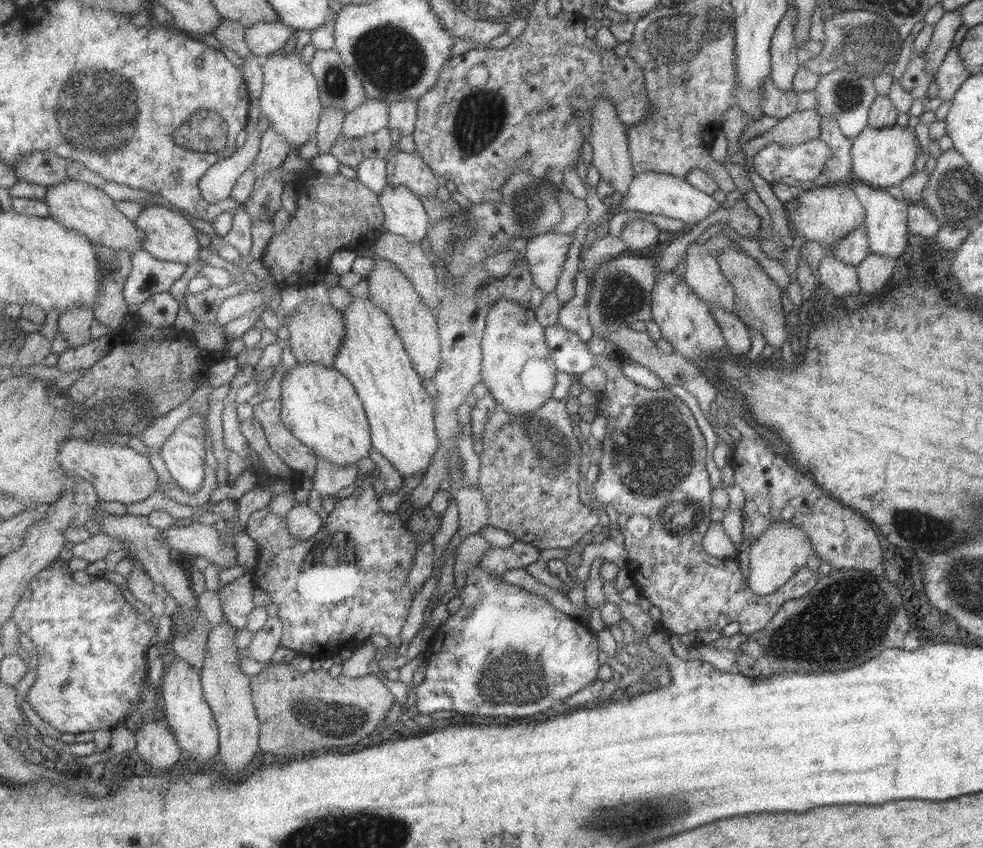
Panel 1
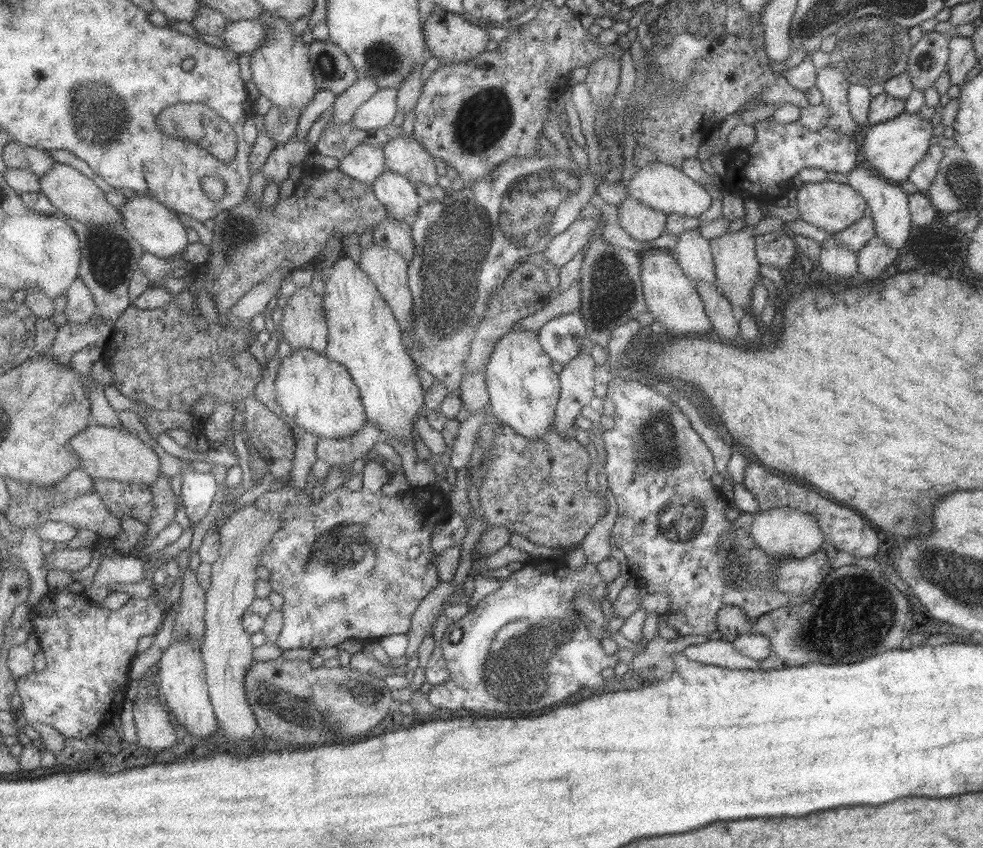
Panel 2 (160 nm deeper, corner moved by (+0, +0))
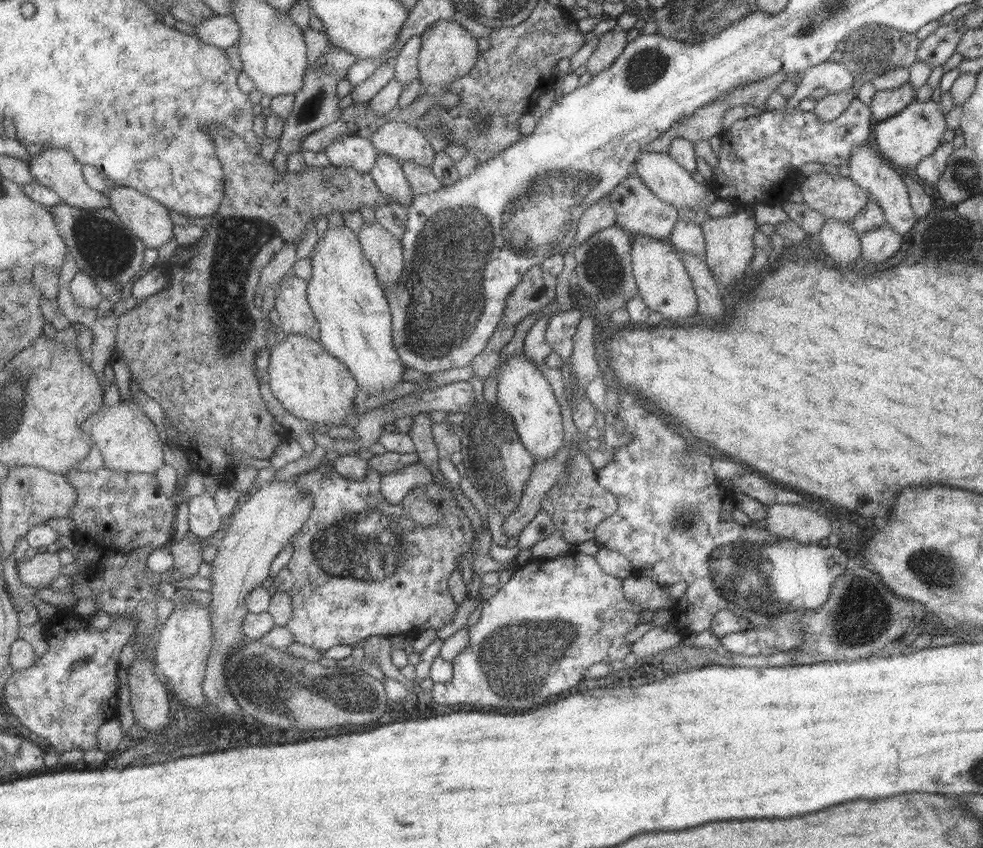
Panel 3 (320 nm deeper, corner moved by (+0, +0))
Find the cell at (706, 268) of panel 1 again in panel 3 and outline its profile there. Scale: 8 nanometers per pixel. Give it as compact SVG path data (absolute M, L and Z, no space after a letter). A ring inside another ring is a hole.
M677 219L666 241L676 248L679 255L697 256L701 262L705 262L704 238L699 224Z

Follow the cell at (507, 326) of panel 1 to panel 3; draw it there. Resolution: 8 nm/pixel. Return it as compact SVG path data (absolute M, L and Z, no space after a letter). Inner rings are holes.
M526 354L510 356L497 368L496 402L503 412L507 412L514 422L515 432L525 451L533 458L534 463L553 459L563 447L563 428L559 405L551 391L549 383L537 369L537 363L528 361Z

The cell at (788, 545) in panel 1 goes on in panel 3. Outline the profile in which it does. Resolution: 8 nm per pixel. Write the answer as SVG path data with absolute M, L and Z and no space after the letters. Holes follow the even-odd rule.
M771 504L762 527L779 540L791 539L801 544L817 543L835 531L823 511L797 504Z

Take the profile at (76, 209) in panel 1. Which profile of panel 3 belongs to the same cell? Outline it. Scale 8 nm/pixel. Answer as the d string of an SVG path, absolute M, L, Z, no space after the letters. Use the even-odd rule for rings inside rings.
M58 146L44 147L44 150L33 155L30 167L33 176L41 184L55 189L64 203L82 209L112 208L110 197L94 188L86 181L84 164L75 156L70 148Z

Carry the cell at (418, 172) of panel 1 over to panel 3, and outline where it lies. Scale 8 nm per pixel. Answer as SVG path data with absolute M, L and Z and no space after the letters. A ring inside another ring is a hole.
M389 122L372 136L373 144L381 153L397 157L401 162L413 161L429 167L433 162L433 149L419 127L405 122Z

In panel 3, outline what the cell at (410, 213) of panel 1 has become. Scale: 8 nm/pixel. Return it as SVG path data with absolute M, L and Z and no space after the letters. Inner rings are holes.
M380 152L370 173L391 202L397 201L409 207L414 201L413 187L397 157Z

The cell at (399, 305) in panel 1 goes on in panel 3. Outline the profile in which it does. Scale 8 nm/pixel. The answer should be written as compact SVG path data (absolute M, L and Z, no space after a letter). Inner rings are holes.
M377 219L374 223L365 223L363 230L358 234L367 258L376 268L378 279L387 291L394 291L398 285L399 277L405 270L405 251L402 241L398 239L388 228L385 228Z

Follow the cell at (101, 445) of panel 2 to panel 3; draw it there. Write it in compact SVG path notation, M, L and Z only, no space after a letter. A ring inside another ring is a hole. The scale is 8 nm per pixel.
M133 399L128 401L118 401L112 406L103 406L102 409L91 415L89 419L83 425L83 432L87 436L91 436L93 440L93 446L97 446L101 450L103 460L105 460L105 468L111 471L129 472L132 474L156 474L159 468L163 468L165 465L165 450L163 450L163 442L161 442L161 436L157 432L157 426L155 422L145 414L145 410L141 408L139 402L135 402Z

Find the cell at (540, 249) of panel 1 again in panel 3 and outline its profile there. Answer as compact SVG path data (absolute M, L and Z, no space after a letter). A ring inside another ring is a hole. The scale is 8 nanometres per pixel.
M608 197L596 200L588 206L580 216L574 241L563 251L563 254L571 252L582 240L591 236L594 232L607 228L616 222L616 212L611 206Z

